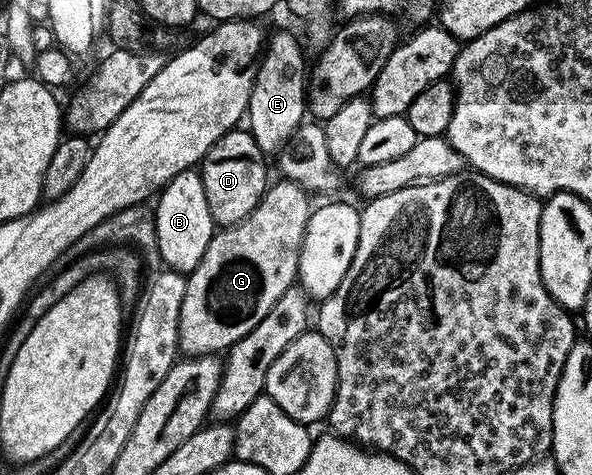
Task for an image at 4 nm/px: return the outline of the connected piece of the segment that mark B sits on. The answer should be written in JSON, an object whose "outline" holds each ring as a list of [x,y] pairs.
{"outline":[[[197,168],[185,169],[183,173],[180,175],[176,175],[173,177],[168,184],[162,188],[161,193],[157,194],[156,202],[158,201],[158,205],[155,204],[153,206],[154,211],[154,219],[155,219],[155,229],[156,229],[156,237],[159,241],[159,251],[162,256],[162,263],[165,268],[175,269],[176,272],[189,275],[191,271],[197,267],[200,263],[200,259],[204,259],[204,251],[208,251],[208,243],[214,238],[214,234],[216,232],[216,226],[214,220],[212,219],[212,215],[208,211],[208,195],[204,195],[204,183],[202,182],[202,174],[199,172]]]}

